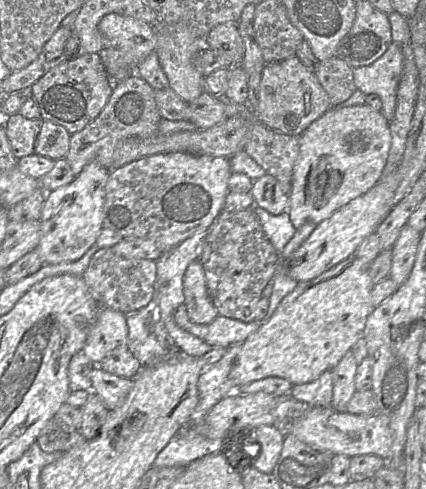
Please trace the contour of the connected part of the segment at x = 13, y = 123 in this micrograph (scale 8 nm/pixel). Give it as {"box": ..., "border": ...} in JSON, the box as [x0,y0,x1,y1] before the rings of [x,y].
{"box":[3,113,42,159],"border":[[[19,113],[3,119],[3,125],[12,153],[16,159],[34,153],[34,145],[42,119],[27,119]]]}

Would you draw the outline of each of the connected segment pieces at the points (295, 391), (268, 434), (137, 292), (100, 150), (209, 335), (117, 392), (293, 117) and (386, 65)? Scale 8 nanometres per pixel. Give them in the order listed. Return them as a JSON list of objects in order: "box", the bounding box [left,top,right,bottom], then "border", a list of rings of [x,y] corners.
[{"box":[289,370,333,407],"border":[[[326,370],[313,382],[293,385],[289,395],[311,406],[330,407],[333,395],[331,370]]]},{"box":[248,425,285,473],"border":[[[260,425],[249,429],[250,438],[248,445],[258,443],[260,449],[258,456],[253,460],[253,467],[258,471],[272,473],[282,451],[285,431],[280,427]]]},{"box":[82,247,156,314],"border":[[[112,247],[102,248],[92,256],[82,278],[102,306],[126,314],[152,305],[155,292],[156,261],[124,258],[116,254]]]},{"box":[65,73,162,176],"border":[[[134,73],[113,85],[111,95],[99,115],[82,130],[71,134],[69,150],[65,159],[75,176],[91,161],[97,161],[110,172],[116,146],[127,138],[149,138],[159,134],[162,117],[157,108],[154,89]]]},{"box":[175,304,261,347],"border":[[[181,304],[175,311],[175,322],[182,329],[204,340],[212,347],[239,345],[260,326],[261,321],[243,322],[218,315],[207,324],[196,324],[189,320],[186,304]]]},{"box":[85,366,133,410],"border":[[[90,366],[85,375],[92,382],[93,392],[105,403],[108,410],[119,407],[133,387],[133,379],[124,378]]]},{"box":[253,56,330,136],"border":[[[296,56],[264,65],[258,105],[253,115],[267,128],[281,134],[299,136],[330,107],[328,95],[315,74],[309,71]]]},{"box":[353,41,403,122],"border":[[[392,41],[385,53],[368,66],[353,68],[355,86],[365,95],[376,94],[382,102],[381,114],[388,122],[395,114],[397,89],[403,70],[403,54]]]}]

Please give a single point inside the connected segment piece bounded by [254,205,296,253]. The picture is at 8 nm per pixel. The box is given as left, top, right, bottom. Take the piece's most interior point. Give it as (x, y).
(279, 229)

